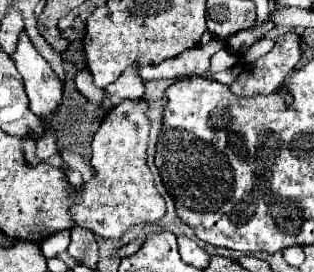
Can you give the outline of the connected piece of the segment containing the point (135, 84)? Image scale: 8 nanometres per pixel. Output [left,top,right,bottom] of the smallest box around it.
[101,69,145,113]

